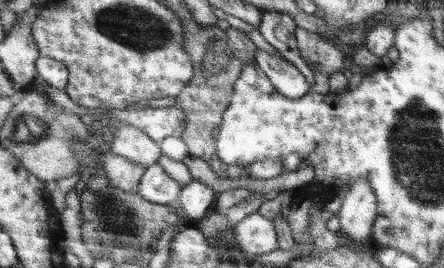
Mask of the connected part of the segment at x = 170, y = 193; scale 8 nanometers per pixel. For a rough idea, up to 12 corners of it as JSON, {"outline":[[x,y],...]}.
{"outline":[[157,164],[146,167],[138,194],[157,205],[178,200],[181,183]]}

